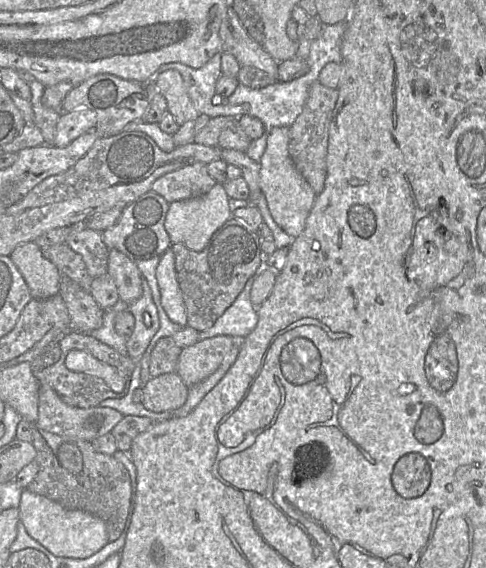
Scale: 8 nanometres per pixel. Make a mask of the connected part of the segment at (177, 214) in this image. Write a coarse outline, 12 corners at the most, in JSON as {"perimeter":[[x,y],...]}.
{"perimeter":[[223,184],[169,203],[172,244],[202,251],[232,217]]}

